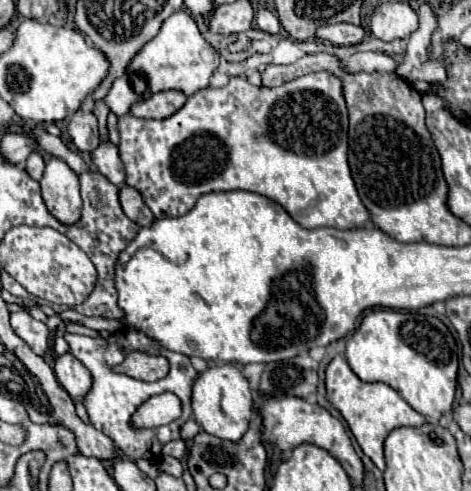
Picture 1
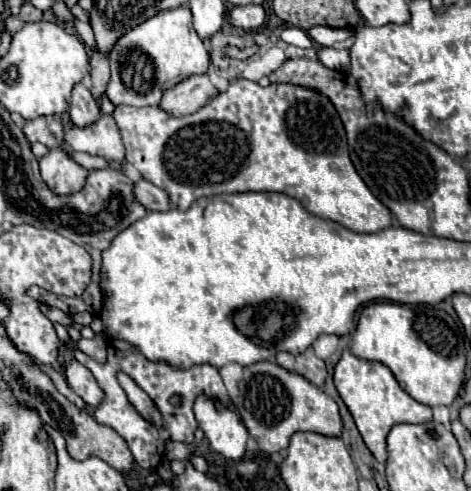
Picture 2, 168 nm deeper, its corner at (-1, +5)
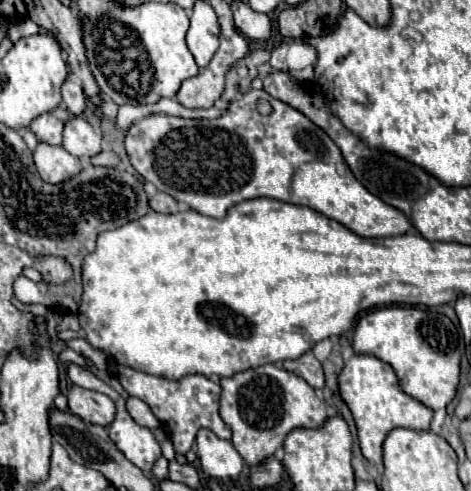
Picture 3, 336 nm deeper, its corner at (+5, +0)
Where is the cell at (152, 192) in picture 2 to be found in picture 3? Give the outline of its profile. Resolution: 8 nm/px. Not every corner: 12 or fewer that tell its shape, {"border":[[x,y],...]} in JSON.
{"border":[[157,193],[151,197],[151,209],[177,213],[179,203],[171,195]]}

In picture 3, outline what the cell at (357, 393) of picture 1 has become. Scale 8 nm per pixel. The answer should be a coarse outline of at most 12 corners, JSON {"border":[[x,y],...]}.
{"border":[[353,355],[339,391],[361,451],[383,471],[395,427],[427,431],[433,411],[393,367]]}

